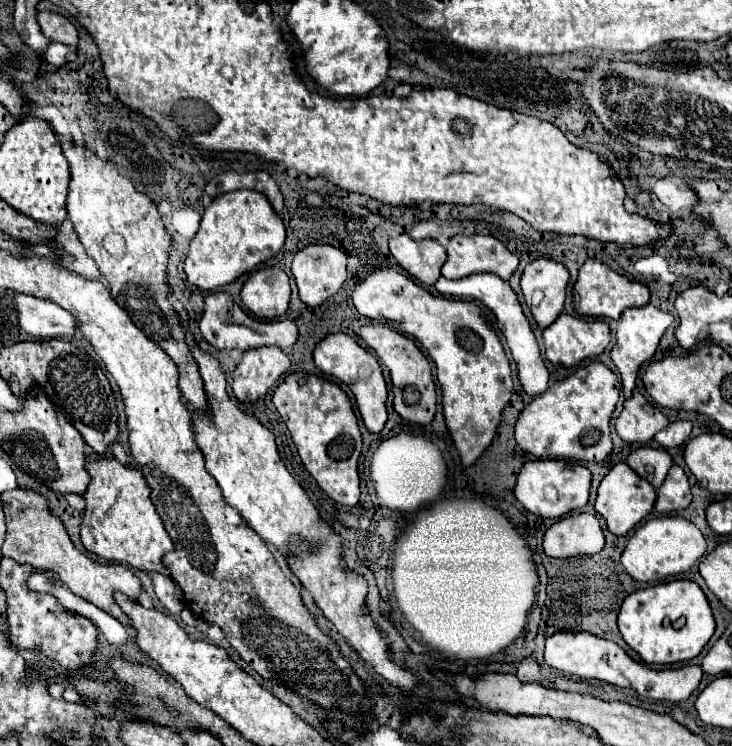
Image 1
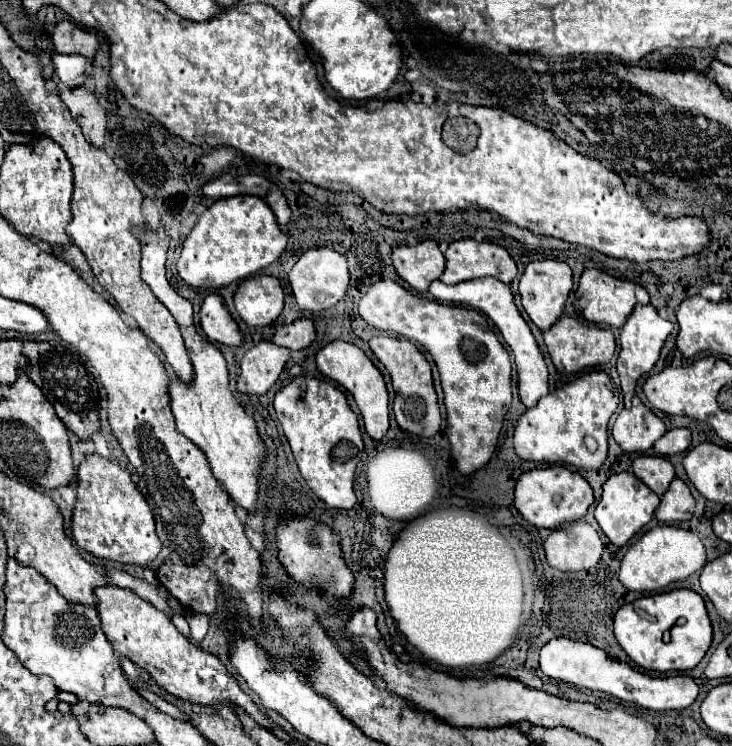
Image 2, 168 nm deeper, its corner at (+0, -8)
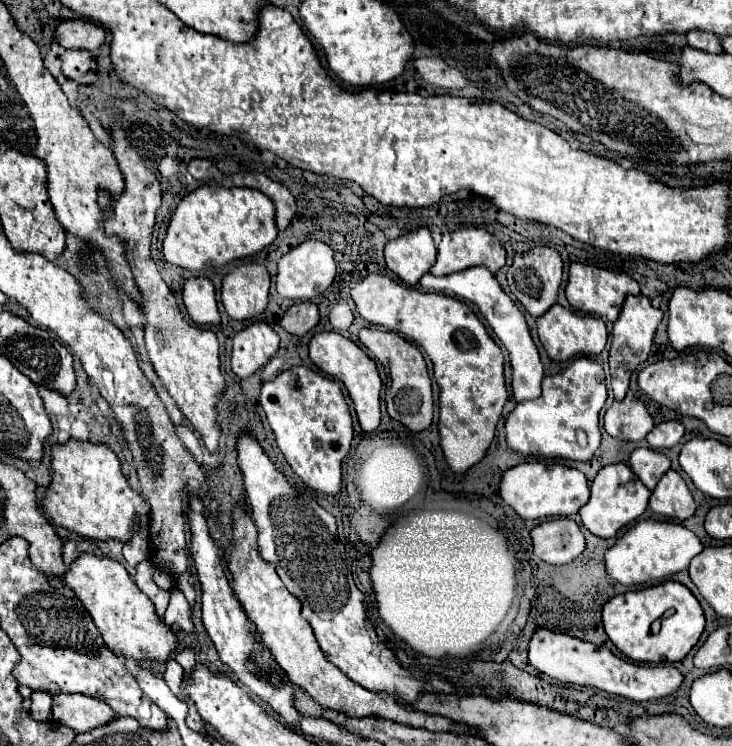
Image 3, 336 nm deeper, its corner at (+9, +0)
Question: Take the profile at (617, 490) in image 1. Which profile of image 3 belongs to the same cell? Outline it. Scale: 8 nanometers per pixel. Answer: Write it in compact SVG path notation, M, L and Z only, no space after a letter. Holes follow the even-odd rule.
M626 463L602 467L590 485L590 491L592 491L590 501L580 509L580 517L588 531L604 539L614 537L624 525L640 517L646 511L650 499L650 491L644 487L644 483L640 483L640 479L636 479L636 475Z

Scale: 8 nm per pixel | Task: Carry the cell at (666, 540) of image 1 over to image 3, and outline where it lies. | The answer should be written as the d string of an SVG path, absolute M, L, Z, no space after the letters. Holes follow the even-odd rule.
M644 519L632 525L614 547L606 551L606 571L608 575L622 585L642 585L648 581L664 579L672 573L678 573L690 565L690 561L702 551L700 539L686 527L674 521L656 521Z

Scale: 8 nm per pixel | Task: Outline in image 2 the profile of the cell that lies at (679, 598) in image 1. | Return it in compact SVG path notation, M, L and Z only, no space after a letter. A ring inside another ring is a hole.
M673 589L667 593L639 597L637 601L623 605L615 613L615 639L635 665L647 671L685 671L693 669L703 659L711 645L713 629L703 597L689 589ZM667 629L671 631L671 641L663 643L661 637Z

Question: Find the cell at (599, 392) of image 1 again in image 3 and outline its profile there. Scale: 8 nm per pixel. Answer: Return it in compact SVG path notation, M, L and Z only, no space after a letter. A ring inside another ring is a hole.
M580 357L566 371L554 377L544 377L542 395L538 399L516 405L506 419L506 441L522 455L588 461L600 445L598 413L602 411L606 397L606 375L602 365ZM576 429L584 429L588 435L588 445L584 449L576 441Z

